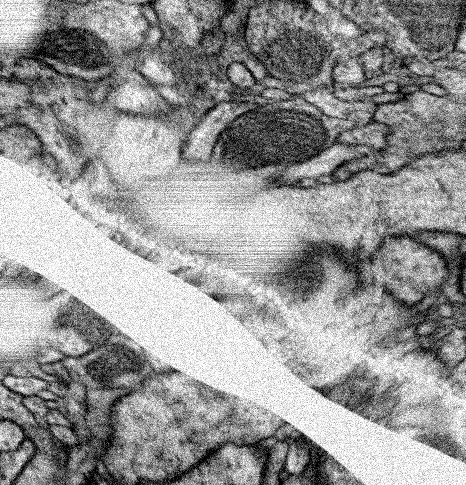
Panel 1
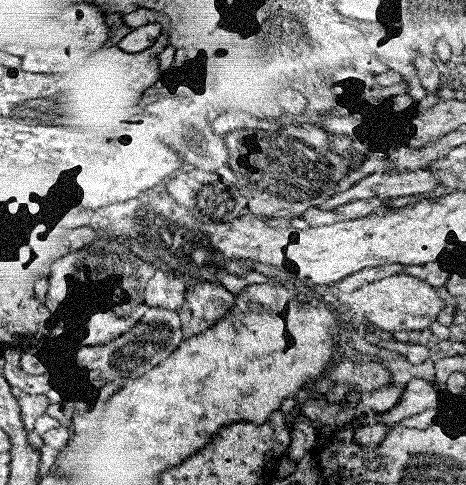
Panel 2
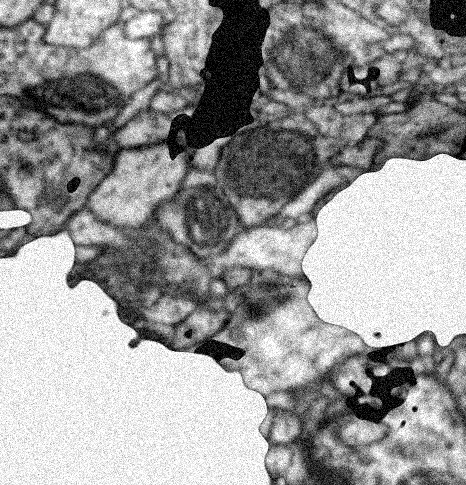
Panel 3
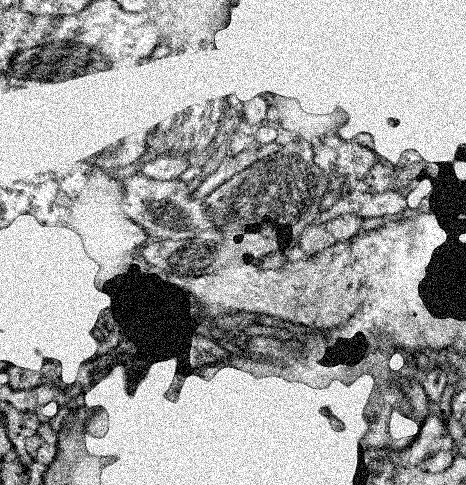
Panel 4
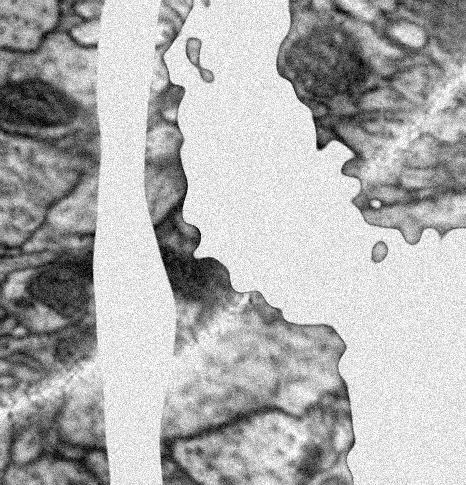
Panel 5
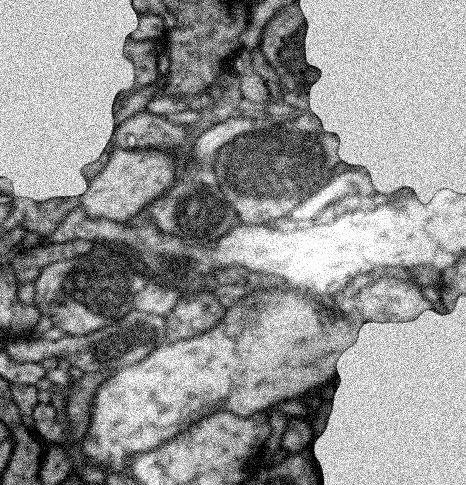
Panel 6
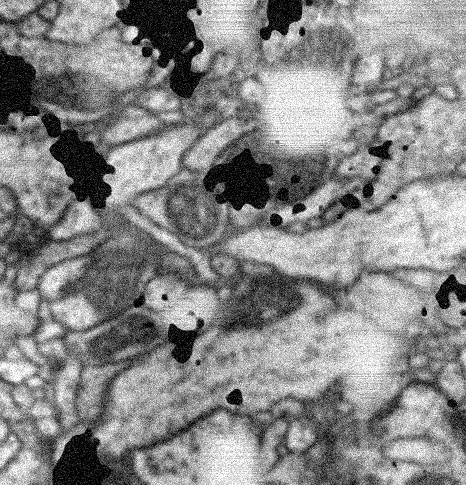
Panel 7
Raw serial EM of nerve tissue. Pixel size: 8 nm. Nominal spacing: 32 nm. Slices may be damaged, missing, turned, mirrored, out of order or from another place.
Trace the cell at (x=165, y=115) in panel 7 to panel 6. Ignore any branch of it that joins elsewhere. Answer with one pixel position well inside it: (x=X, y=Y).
(x=189, y=117)

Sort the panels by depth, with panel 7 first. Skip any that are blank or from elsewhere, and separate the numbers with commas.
7, 1, 3, 6, 5, 2, 4

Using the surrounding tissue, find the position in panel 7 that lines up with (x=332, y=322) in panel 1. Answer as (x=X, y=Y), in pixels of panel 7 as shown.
(x=318, y=335)

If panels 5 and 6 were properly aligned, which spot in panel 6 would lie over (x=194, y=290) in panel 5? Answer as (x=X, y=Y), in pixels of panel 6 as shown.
(x=169, y=282)

